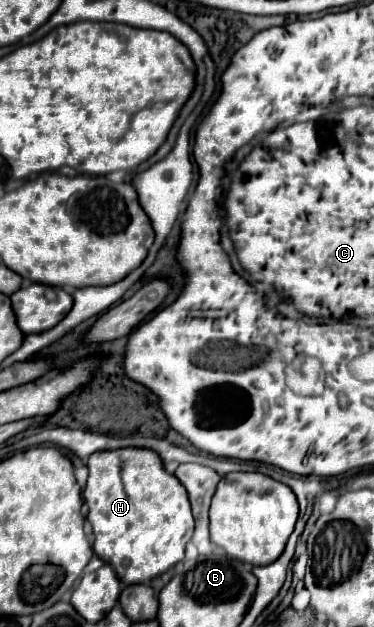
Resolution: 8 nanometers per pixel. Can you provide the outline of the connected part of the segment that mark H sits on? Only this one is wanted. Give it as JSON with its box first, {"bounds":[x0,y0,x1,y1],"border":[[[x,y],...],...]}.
{"bounds":[84,449,194,583],"border":[[[116,449],[100,451],[88,459],[88,483],[84,489],[88,515],[86,519],[94,531],[94,553],[112,569],[124,583],[148,583],[150,579],[166,573],[170,567],[184,559],[186,543],[194,533],[194,517],[190,511],[190,501],[184,485],[162,467],[160,457],[150,449]]]}

